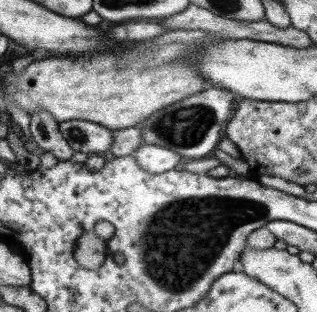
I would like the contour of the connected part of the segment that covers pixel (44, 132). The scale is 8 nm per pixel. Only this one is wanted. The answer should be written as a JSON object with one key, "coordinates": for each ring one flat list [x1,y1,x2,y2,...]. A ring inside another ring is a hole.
{"coordinates":[[45,109,36,110,30,118,30,133,31,137,38,144,38,147,42,147,44,151,50,151,52,155,60,160,70,160,75,151,71,148,71,145,62,138,60,131,58,131,59,123,46,111]]}

